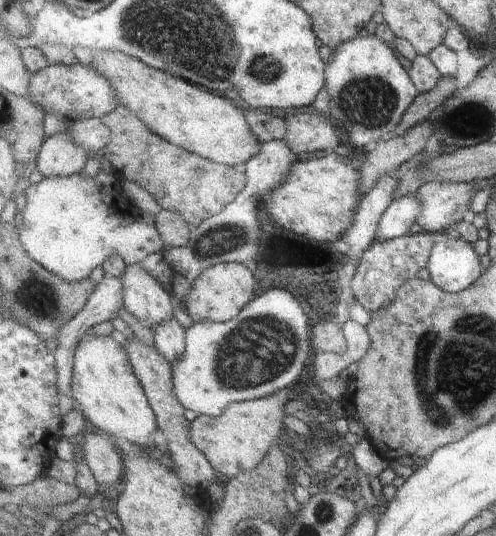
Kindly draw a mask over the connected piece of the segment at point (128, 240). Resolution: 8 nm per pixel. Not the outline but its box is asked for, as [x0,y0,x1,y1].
[19,171,168,282]

